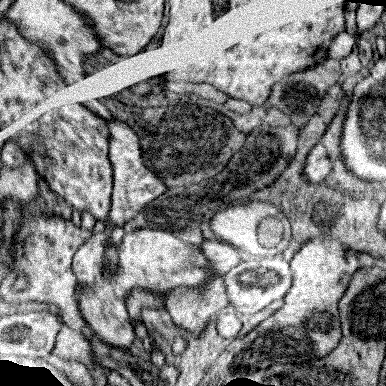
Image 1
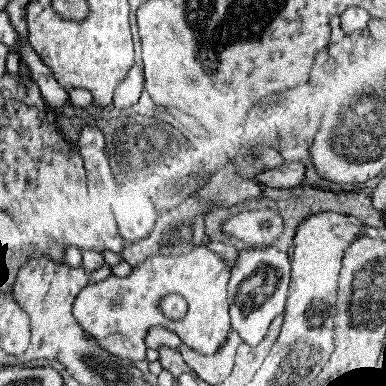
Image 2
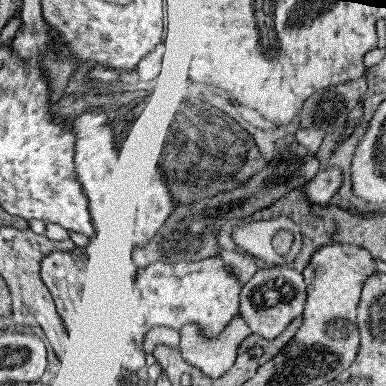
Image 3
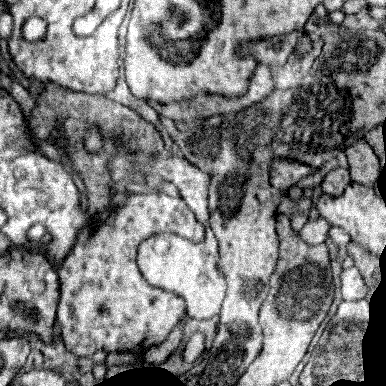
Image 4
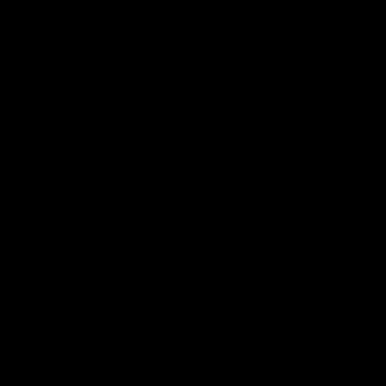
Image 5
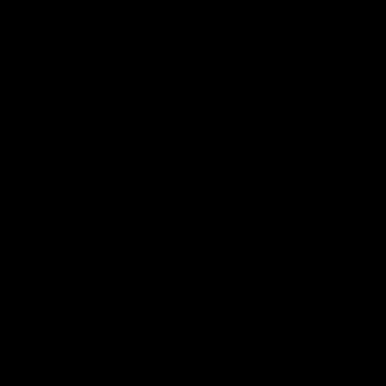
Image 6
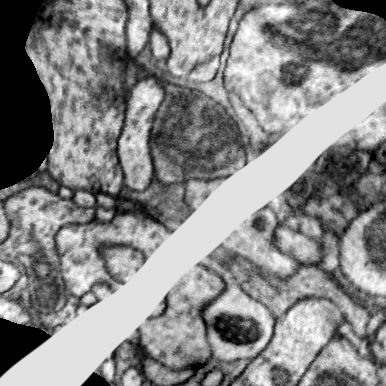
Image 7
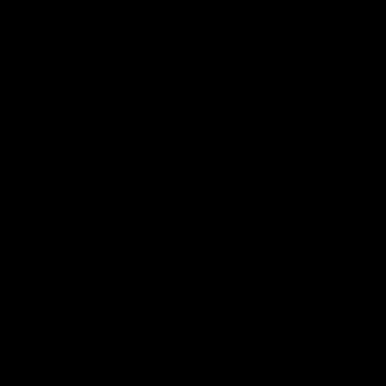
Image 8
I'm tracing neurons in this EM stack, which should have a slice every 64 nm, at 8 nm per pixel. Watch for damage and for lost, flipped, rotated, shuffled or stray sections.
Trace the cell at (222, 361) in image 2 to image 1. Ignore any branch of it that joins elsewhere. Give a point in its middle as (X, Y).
(196, 311)

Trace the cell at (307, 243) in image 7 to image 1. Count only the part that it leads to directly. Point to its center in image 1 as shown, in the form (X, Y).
(318, 166)

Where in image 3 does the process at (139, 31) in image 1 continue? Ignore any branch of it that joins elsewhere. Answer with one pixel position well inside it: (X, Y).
(109, 35)

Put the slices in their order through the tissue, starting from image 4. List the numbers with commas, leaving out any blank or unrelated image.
4, 7, 2, 3, 1

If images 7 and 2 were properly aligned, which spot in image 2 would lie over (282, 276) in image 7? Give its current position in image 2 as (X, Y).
(270, 209)

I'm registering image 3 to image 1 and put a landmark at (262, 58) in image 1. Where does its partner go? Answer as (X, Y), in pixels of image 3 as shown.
(300, 70)

